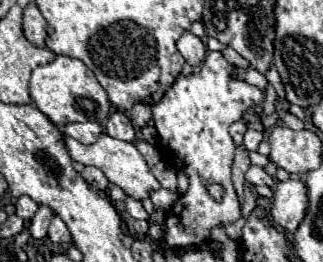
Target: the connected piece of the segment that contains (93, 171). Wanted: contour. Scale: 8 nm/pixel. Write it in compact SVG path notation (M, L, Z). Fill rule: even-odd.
M85 167L85 169L81 171L81 175L83 175L83 179L85 179L93 189L97 189L97 191L105 191L107 185L109 185L107 177L105 177L103 171L97 169L97 167Z

